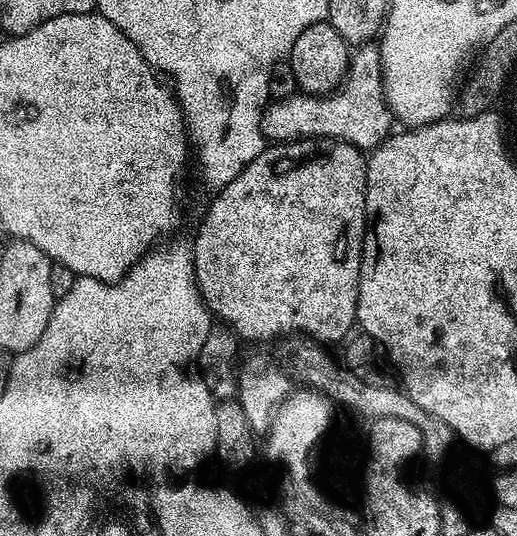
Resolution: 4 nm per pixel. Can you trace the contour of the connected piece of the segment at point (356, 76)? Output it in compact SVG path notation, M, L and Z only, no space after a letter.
M365 44L363 46L357 46L351 51L350 57L348 59L348 72L344 75L344 81L340 83L339 86L335 87L331 92L327 94L306 94L303 92L297 92L289 96L289 98L278 98L269 101L267 105L263 107L262 113L260 115L260 127L264 133L265 139L269 143L279 144L282 142L287 142L289 140L295 140L298 138L336 138L340 142L345 142L351 146L356 146L362 152L371 152L388 137L390 131L393 129L394 119L392 116L392 111L388 108L388 102L384 99L384 70L380 67L380 47L376 44Z

